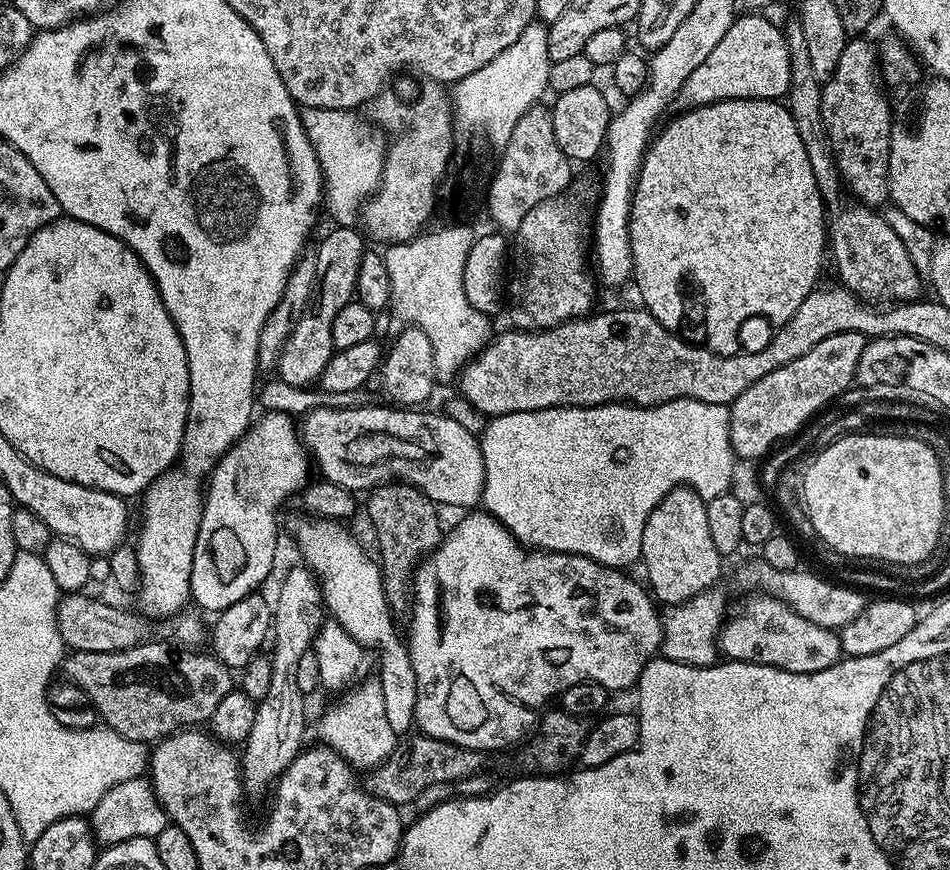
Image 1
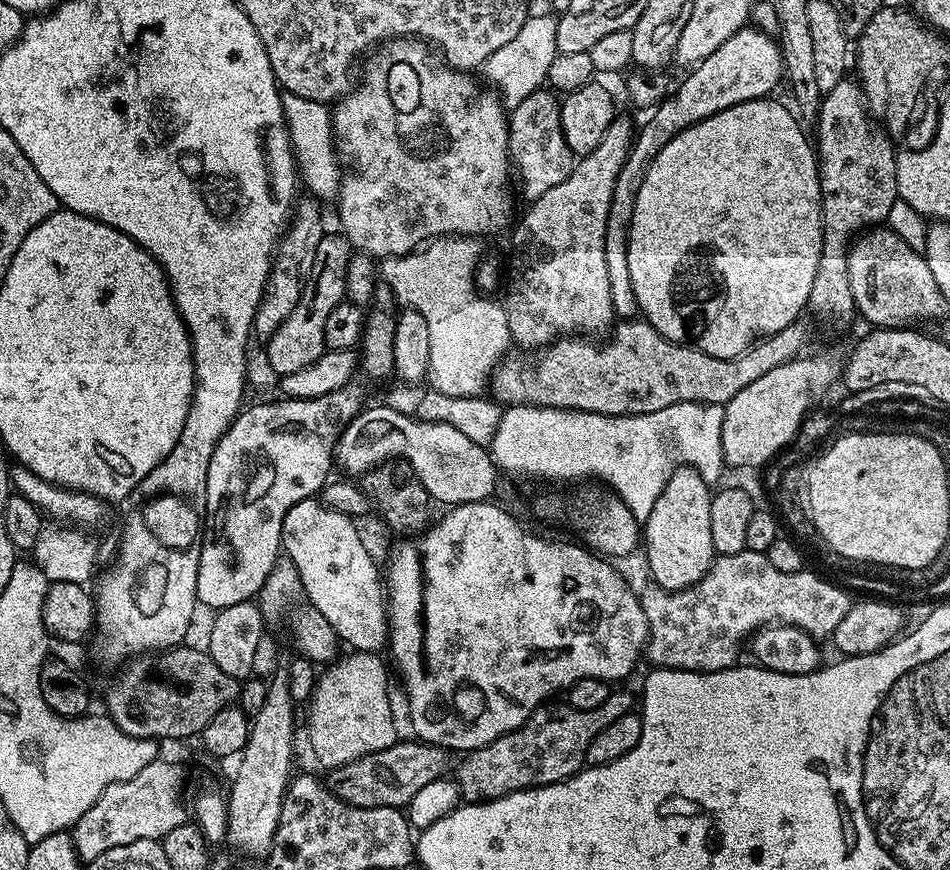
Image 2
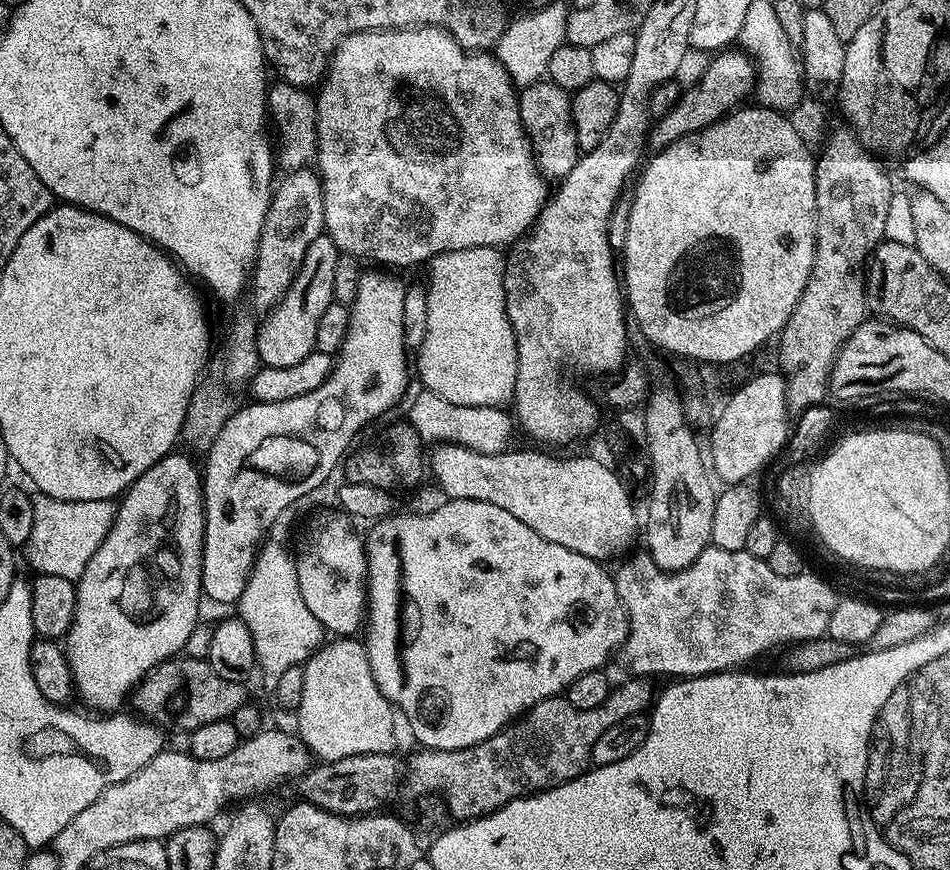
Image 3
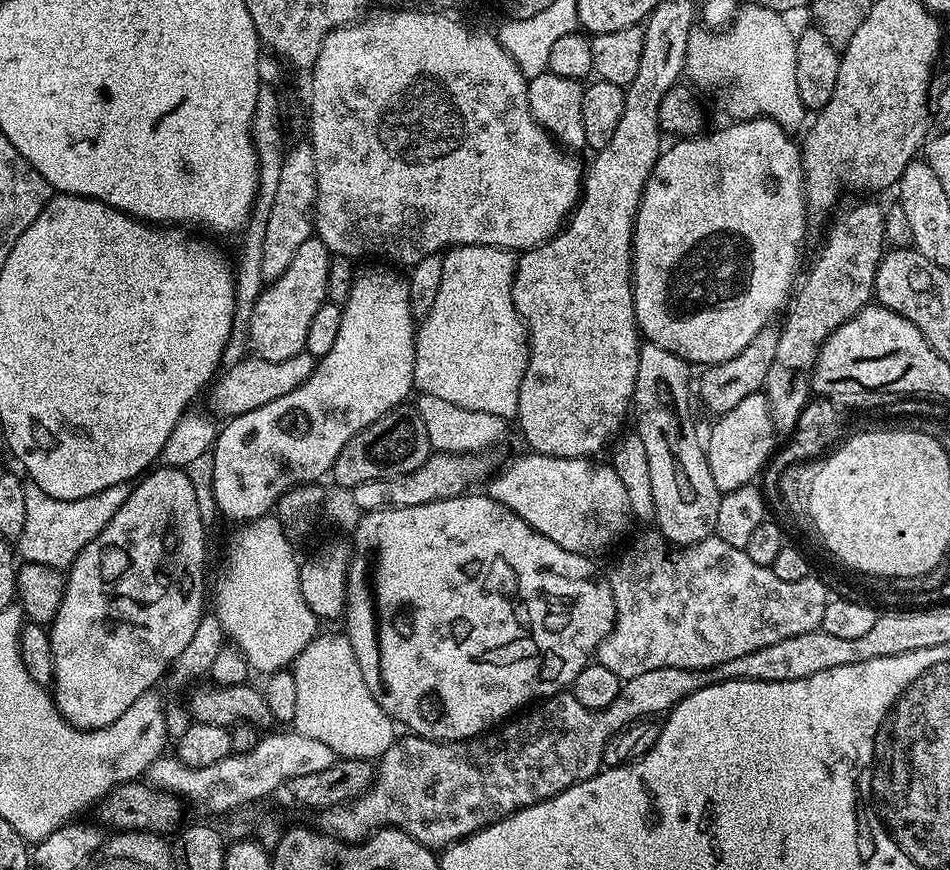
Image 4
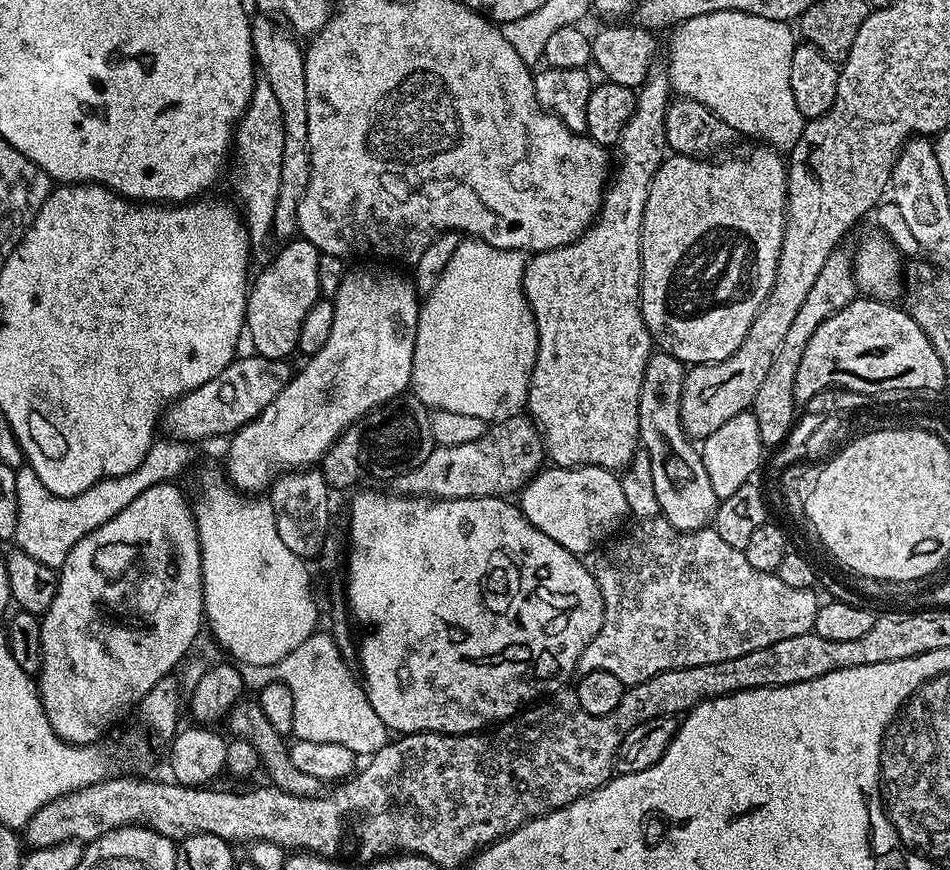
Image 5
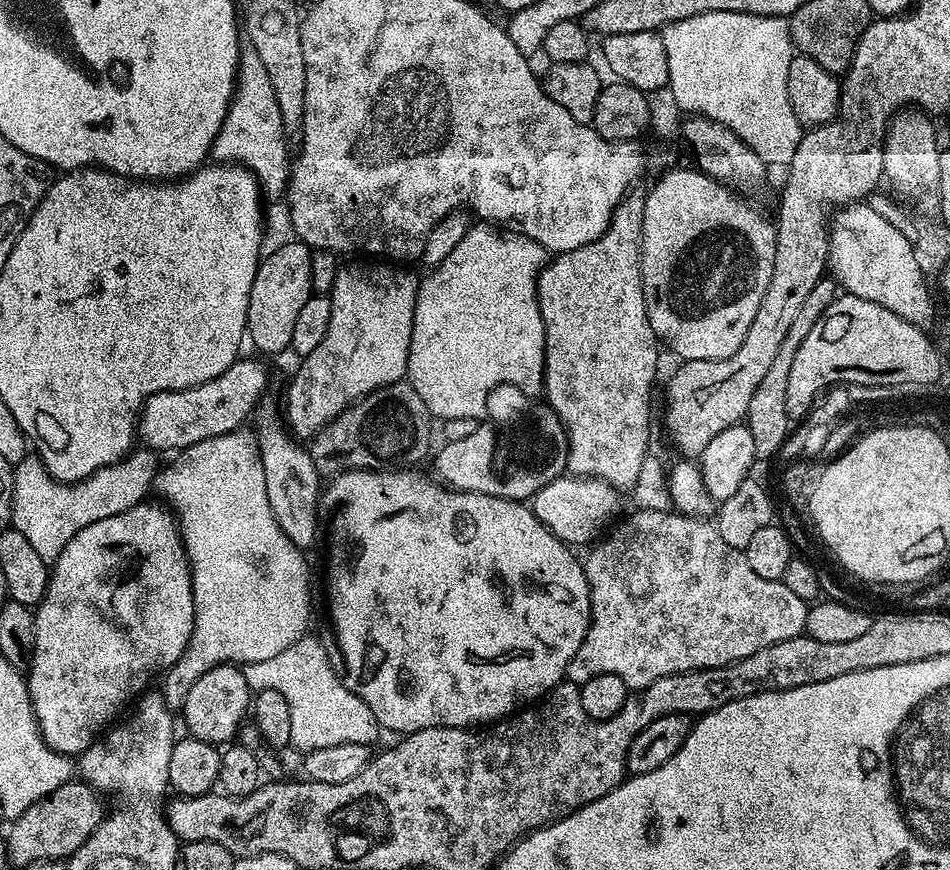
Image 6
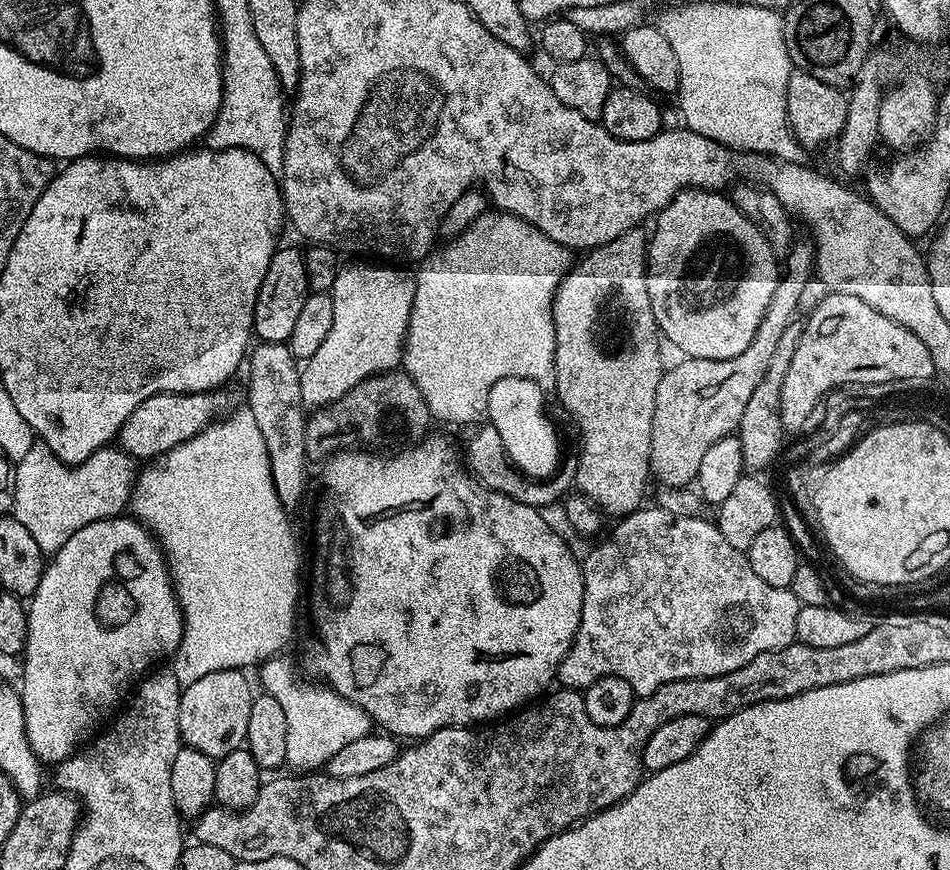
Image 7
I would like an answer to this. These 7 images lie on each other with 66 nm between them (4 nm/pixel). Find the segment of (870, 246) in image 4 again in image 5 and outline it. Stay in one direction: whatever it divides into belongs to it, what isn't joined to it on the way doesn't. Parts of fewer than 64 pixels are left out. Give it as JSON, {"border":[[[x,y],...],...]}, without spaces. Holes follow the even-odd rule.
{"border":[[[837,250],[826,258],[826,266],[822,266],[814,287],[806,299],[802,301],[802,307],[794,317],[794,323],[790,326],[786,338],[782,338],[782,346],[778,346],[778,354],[774,354],[774,362],[770,362],[770,371],[766,373],[766,379],[758,389],[750,411],[758,418],[758,432],[762,434],[762,442],[766,446],[780,446],[791,433],[793,425],[798,419],[798,405],[794,398],[794,378],[798,374],[798,362],[802,362],[802,354],[806,354],[806,342],[814,338],[814,330],[826,322],[826,318],[833,316],[838,310],[842,310],[857,299],[856,272],[852,269],[853,253],[851,251]]]}

